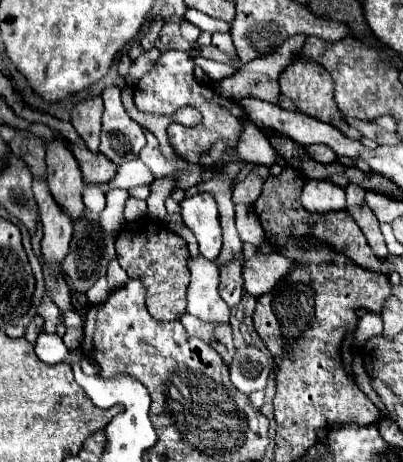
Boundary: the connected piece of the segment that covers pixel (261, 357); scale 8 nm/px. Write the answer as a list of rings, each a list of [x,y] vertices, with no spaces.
[[[244,344],[236,350],[236,358],[230,366],[232,384],[244,392],[252,394],[266,388],[266,380],[272,372],[272,360],[266,350],[256,348],[254,344]]]

